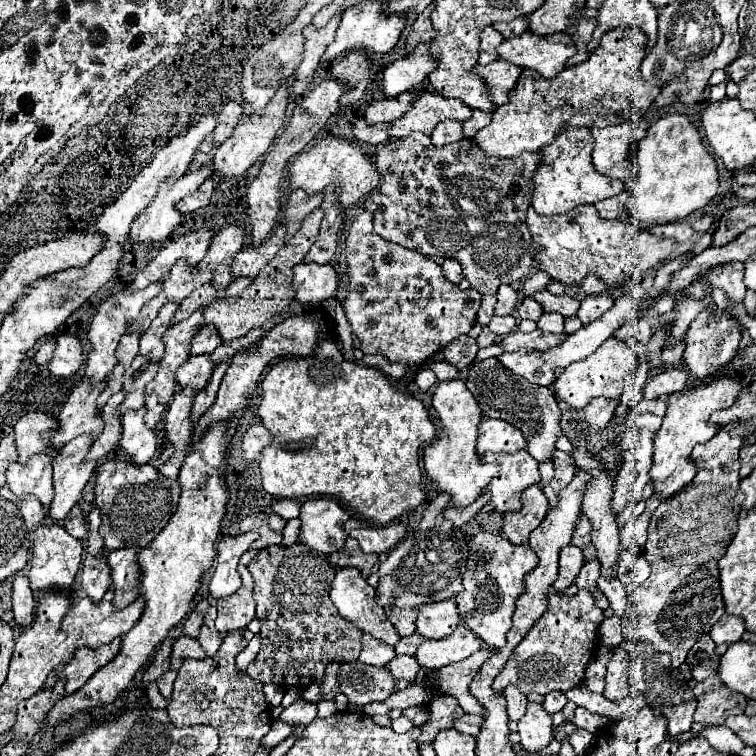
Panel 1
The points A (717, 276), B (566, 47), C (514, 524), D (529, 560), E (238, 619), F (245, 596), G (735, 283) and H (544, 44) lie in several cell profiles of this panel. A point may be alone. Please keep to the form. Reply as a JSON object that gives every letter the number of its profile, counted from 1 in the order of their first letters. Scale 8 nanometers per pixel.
{"A":1,"B":2,"C":3,"D":4,"E":5,"F":5,"G":1,"H":2}

